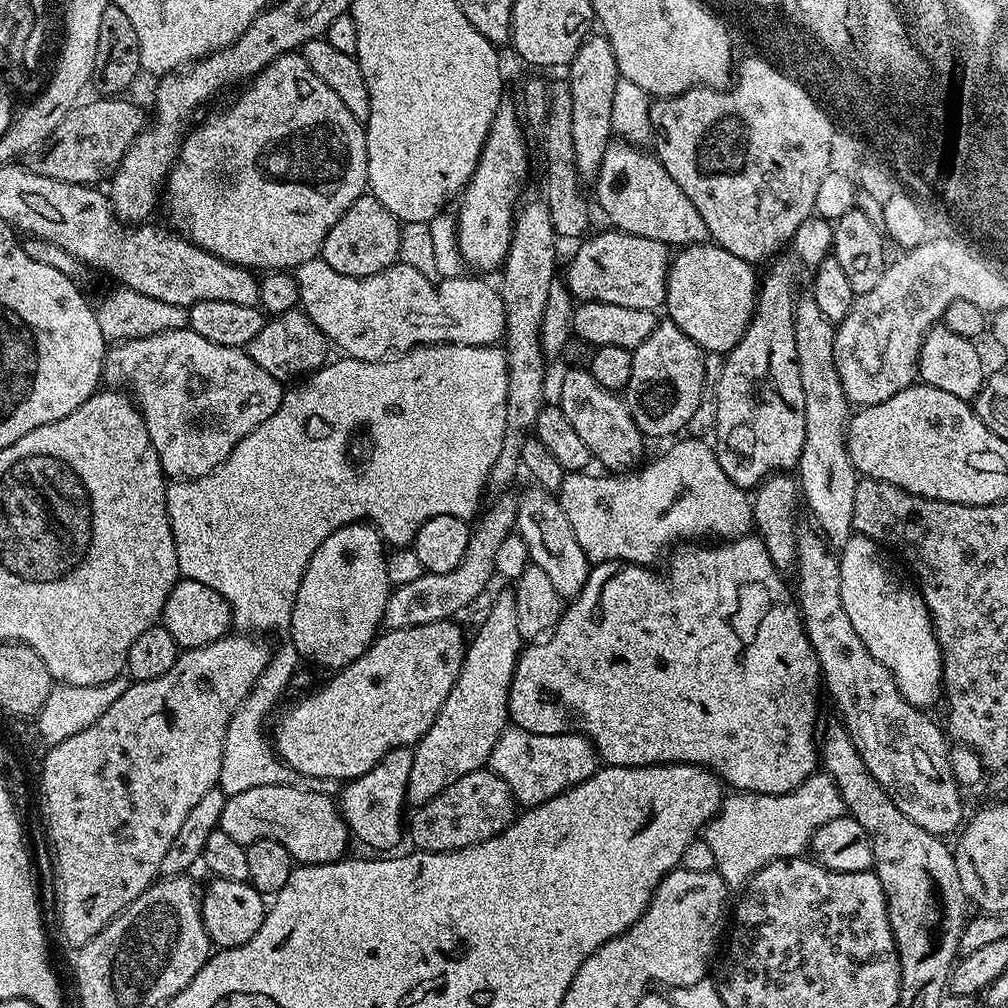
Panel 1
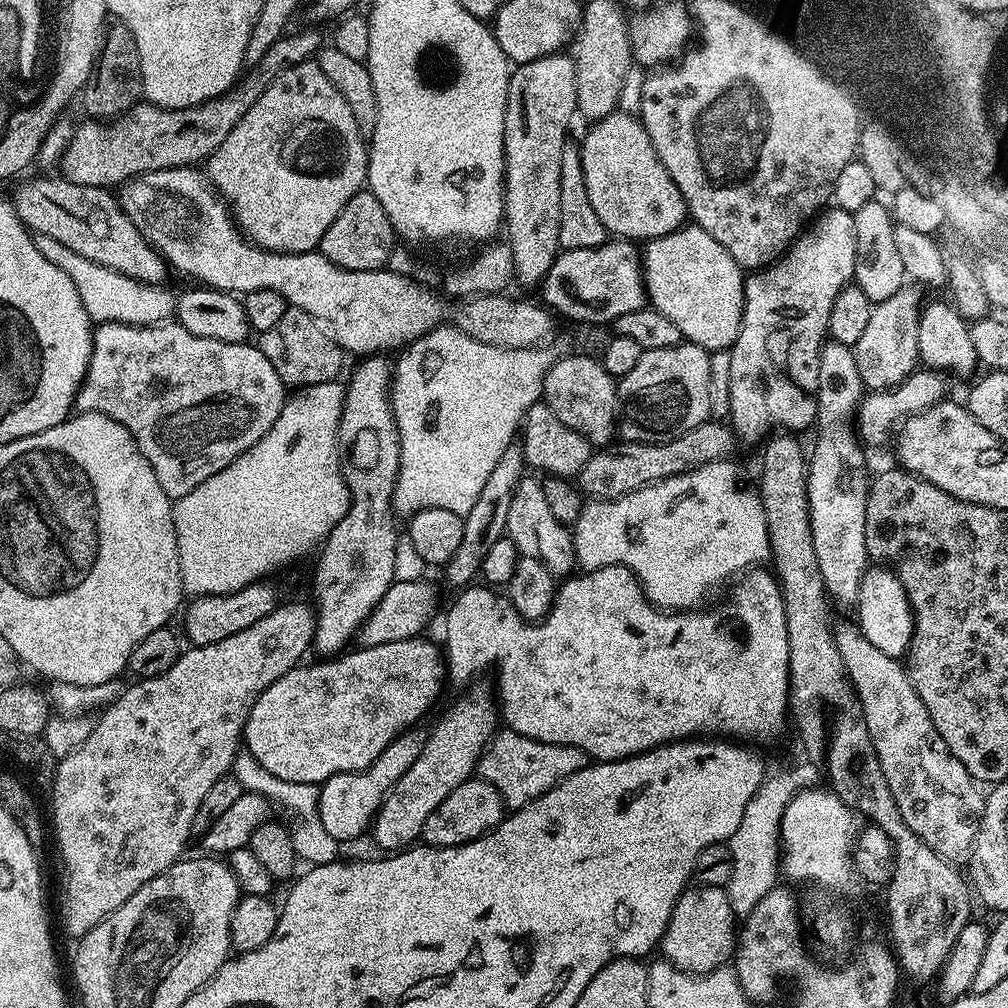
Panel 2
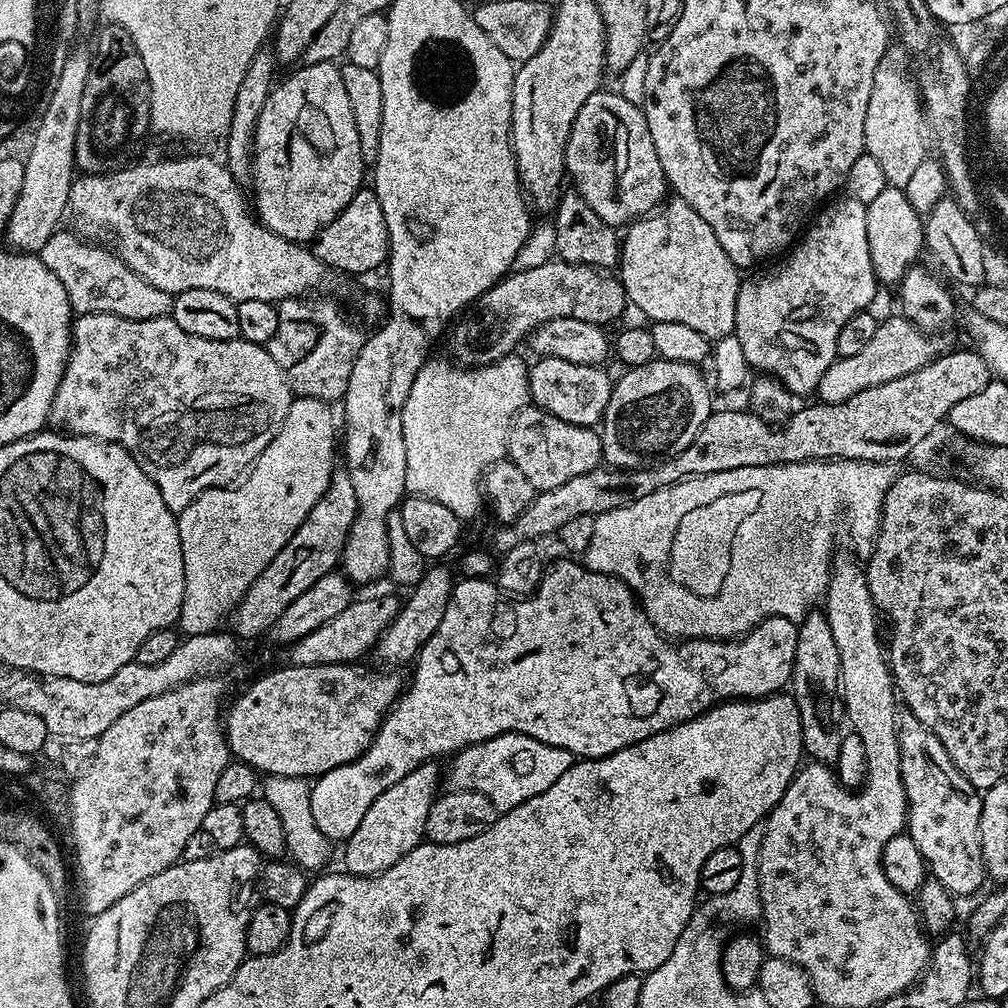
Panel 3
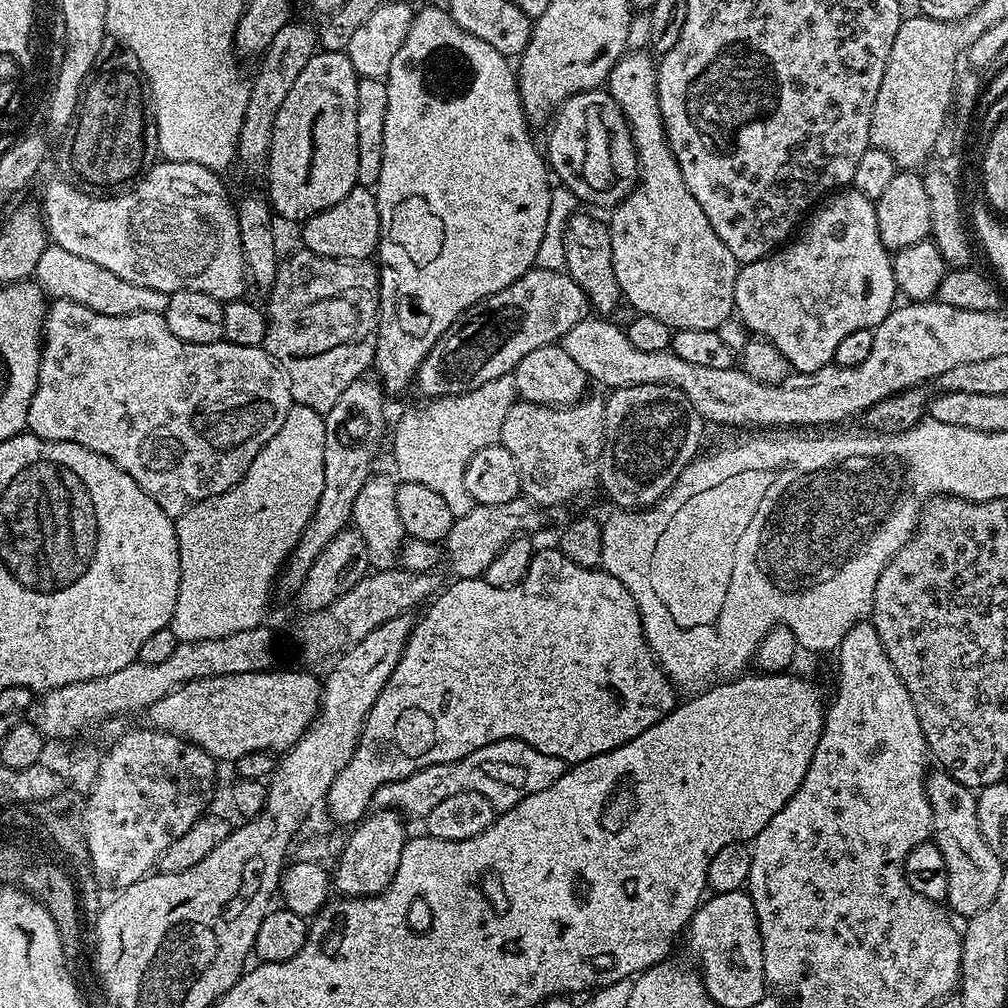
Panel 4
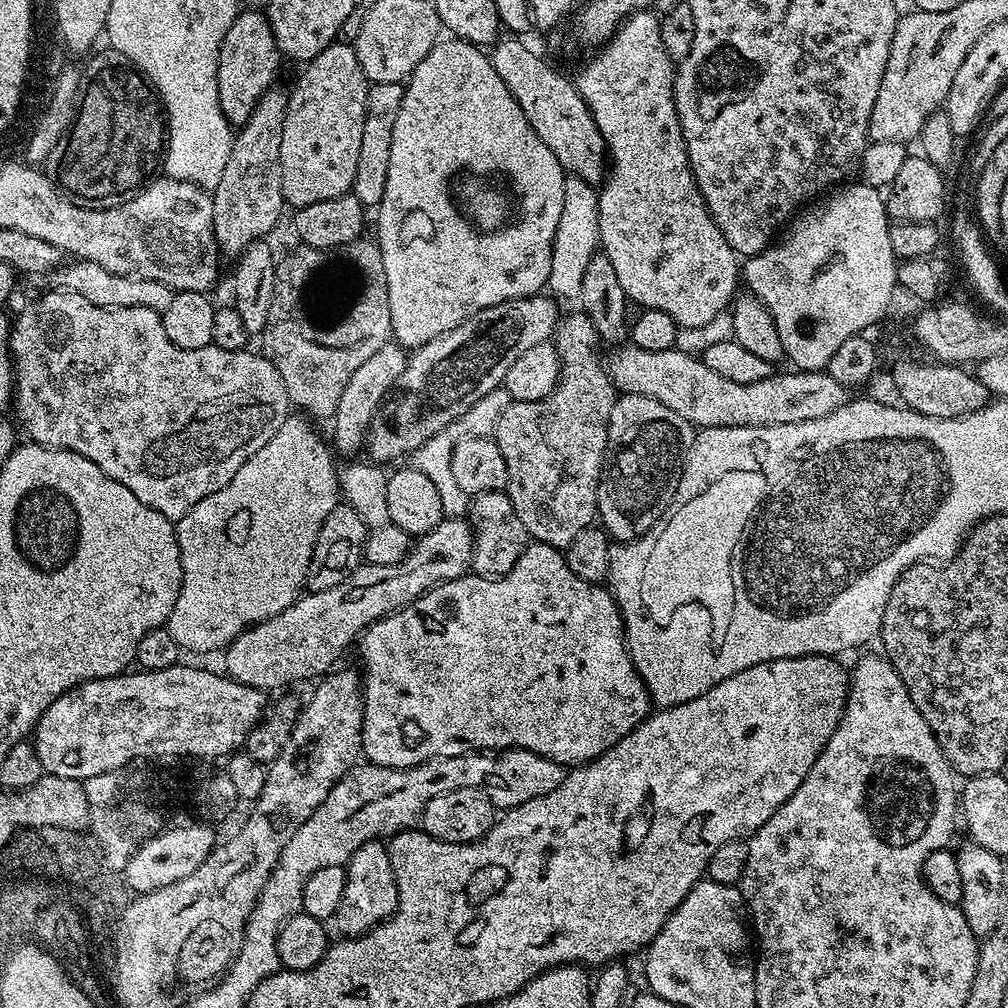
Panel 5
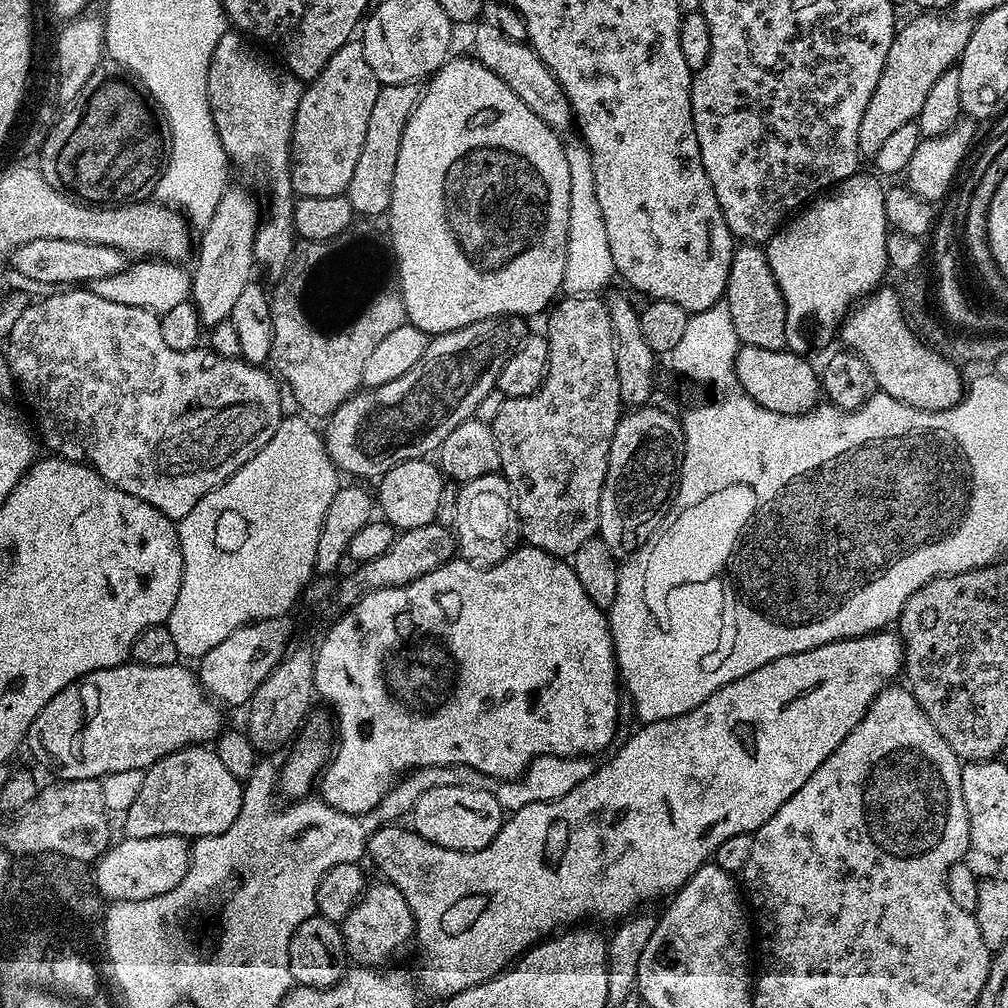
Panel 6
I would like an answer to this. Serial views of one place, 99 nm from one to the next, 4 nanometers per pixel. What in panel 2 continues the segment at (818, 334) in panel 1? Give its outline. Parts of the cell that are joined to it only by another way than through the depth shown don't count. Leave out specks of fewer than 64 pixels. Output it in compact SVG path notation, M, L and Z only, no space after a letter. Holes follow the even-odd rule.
M829 339L820 346L816 423L820 428L808 461L808 509L814 554L822 570L824 590L833 601L855 605L860 583L870 564L866 550L866 498L869 473L864 473L864 452L854 431L854 417L865 391L856 365L855 351L849 345Z

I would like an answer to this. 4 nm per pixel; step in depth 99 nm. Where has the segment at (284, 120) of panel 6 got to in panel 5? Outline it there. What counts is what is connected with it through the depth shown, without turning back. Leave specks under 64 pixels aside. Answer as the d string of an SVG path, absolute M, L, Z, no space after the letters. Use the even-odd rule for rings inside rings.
M242 10L230 22L230 30L226 30L226 38L222 38L222 46L218 50L218 102L222 106L222 114L226 114L229 124L239 126L250 118L254 106L262 98L266 89L277 83L276 75L280 72L282 53L276 44L274 30L270 30L270 22L263 14L255 10Z

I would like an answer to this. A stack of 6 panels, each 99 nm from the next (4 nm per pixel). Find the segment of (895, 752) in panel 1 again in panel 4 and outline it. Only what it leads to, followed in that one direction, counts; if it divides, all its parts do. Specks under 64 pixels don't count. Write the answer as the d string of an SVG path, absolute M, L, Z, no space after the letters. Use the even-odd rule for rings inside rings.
M943 770L929 771L926 783L928 801L932 803L931 839L938 850L942 850L942 858L946 858L946 874L950 874L946 904L957 917L967 918L994 902L1006 864L1001 856L990 850L990 846L986 846L986 838L982 838L978 826L977 793Z

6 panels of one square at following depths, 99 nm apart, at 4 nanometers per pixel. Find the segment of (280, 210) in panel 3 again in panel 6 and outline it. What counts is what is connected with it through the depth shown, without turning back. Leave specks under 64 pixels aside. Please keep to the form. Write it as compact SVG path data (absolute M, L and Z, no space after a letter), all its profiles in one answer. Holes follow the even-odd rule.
M356 38L342 46L305 87L292 131L292 191L297 197L330 198L347 193L381 87L366 62L363 43Z

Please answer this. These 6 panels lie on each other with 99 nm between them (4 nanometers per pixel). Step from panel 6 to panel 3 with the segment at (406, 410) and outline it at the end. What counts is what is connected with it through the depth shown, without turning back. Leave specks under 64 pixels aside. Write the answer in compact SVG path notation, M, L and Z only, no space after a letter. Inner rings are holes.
M553 258L542 266L534 266L534 270L509 271L503 280L499 280L493 288L479 296L455 321L456 333L452 336L451 355L460 366L492 364L498 358L513 355L519 349L516 347L542 322L554 318L578 318L591 324L608 326L611 320L616 320L623 314L624 308L626 309L626 297L619 275L608 270L591 268L589 264L571 264Z

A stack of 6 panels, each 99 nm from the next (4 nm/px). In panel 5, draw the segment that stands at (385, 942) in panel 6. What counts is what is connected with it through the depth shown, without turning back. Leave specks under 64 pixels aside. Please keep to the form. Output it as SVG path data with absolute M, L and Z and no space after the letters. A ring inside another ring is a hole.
M379 839L368 840L350 857L344 870L344 889L336 908L334 925L344 938L361 936L387 920L398 906L398 886L387 847Z

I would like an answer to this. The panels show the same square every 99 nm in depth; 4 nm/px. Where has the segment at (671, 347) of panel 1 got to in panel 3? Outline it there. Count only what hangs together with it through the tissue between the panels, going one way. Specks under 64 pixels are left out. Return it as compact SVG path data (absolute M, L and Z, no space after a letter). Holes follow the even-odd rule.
M659 358L637 368L628 368L625 376L613 383L610 402L604 411L600 432L603 463L623 465L624 452L660 458L686 450L686 446L694 442L694 434L698 434L702 422L714 411L713 389L700 371L695 364Z

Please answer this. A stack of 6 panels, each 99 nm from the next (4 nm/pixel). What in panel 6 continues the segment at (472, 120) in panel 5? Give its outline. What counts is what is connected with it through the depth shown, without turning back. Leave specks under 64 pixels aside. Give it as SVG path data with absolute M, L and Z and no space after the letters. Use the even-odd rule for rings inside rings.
M468 54L455 56L445 60L444 65L432 73L427 81L428 89L425 87L421 91L420 100L406 122L406 130L402 130L402 146L398 146L398 162L394 166L390 206L386 213L387 235L396 257L407 323L429 334L453 332L482 318L531 318L540 311L543 313L561 295L566 274L566 242L570 230L570 162L566 162L561 133L546 126L546 122L542 122L542 118L538 118L538 114L534 114L534 110L530 110L530 106L526 106L526 102L522 102L522 98L518 98L518 94L506 86L506 82L502 82L502 78L498 78L498 74L486 70L479 60Z

